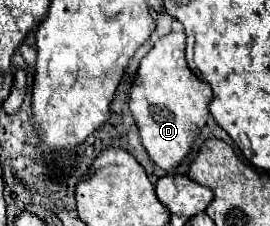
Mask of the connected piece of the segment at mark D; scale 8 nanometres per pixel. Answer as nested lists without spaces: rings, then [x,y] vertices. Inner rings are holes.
[[[171,31],[161,37],[141,59],[129,91],[129,109],[151,161],[155,161],[161,169],[171,171],[187,157],[193,139],[207,121],[207,105],[211,97],[213,93],[209,83],[203,83],[185,61],[185,33]]]

